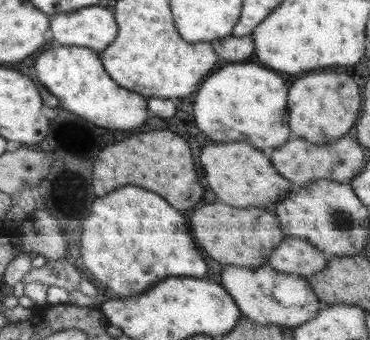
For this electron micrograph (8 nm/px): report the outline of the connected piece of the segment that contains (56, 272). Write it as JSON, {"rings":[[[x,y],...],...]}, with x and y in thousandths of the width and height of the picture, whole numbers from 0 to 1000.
{"rings":[[[176,759],[154,762],[154,768],[127,765],[111,791],[86,791],[73,803],[62,824],[62,835],[105,832],[135,838],[154,838],[170,844],[184,859],[205,859],[211,850],[214,826],[227,809],[219,809],[205,782]]]}

